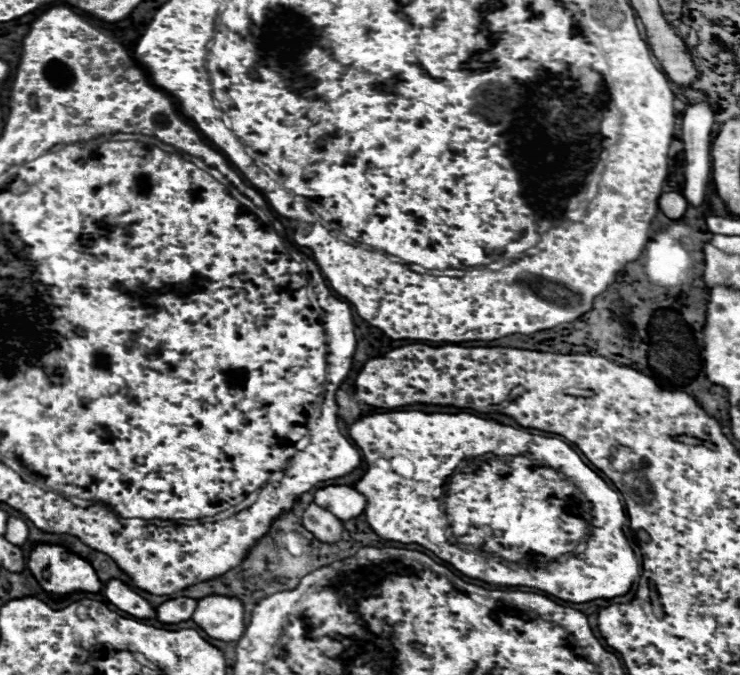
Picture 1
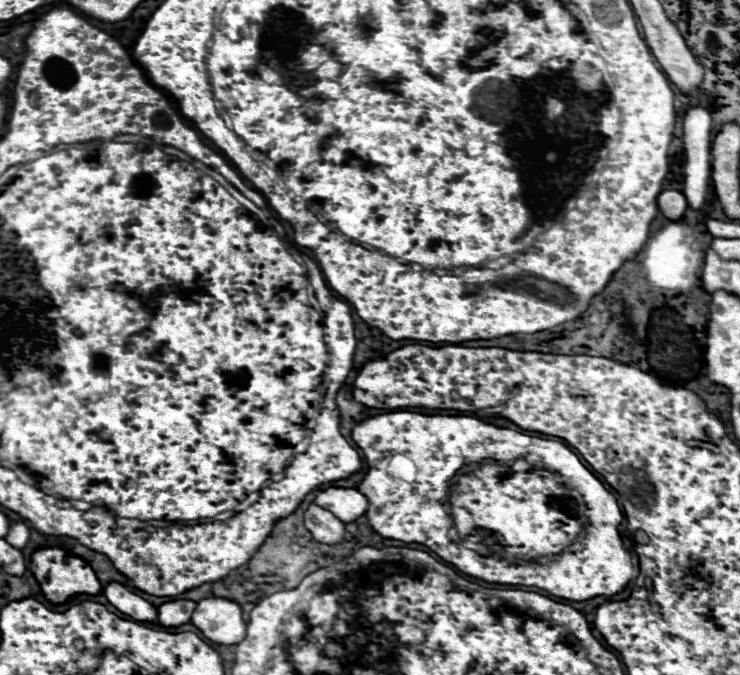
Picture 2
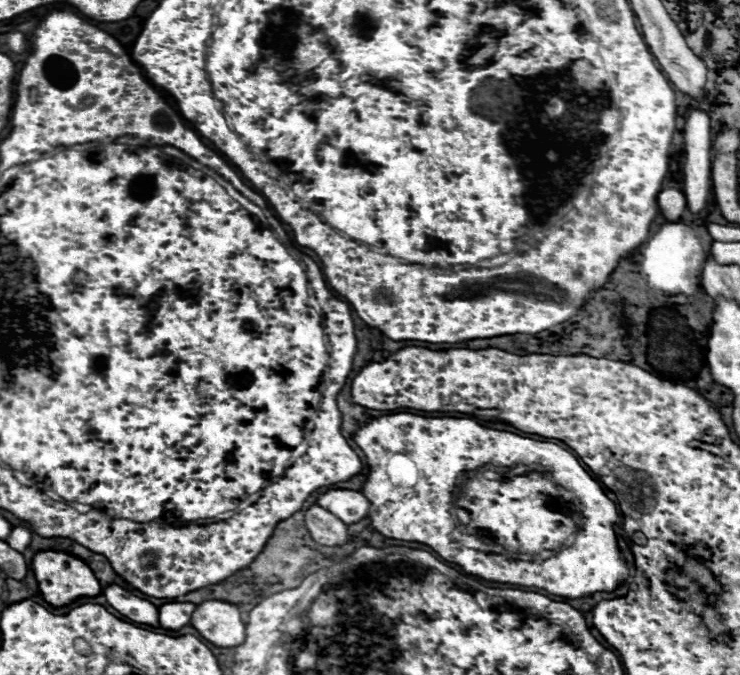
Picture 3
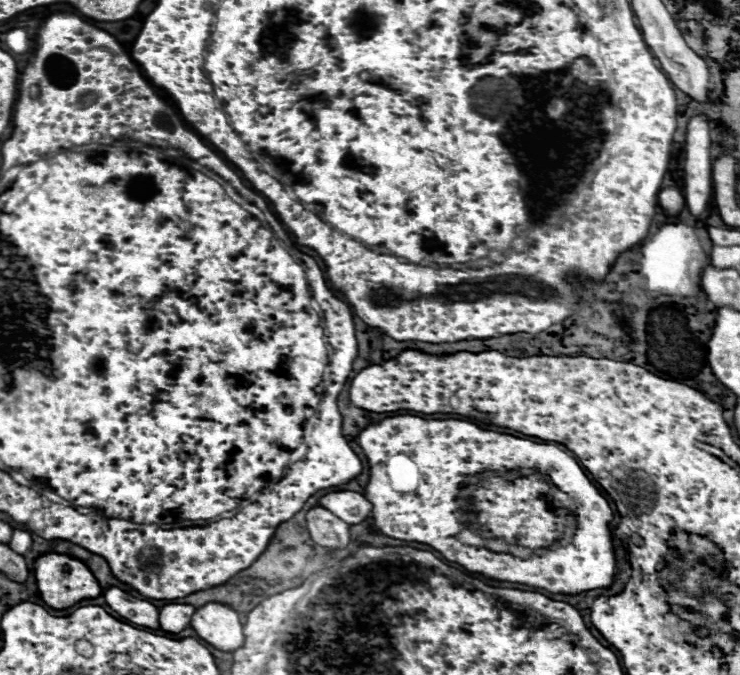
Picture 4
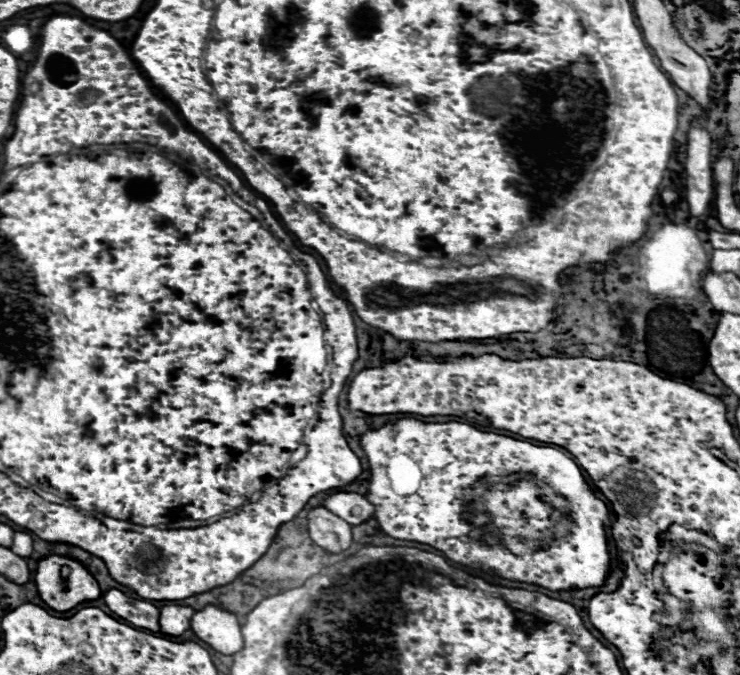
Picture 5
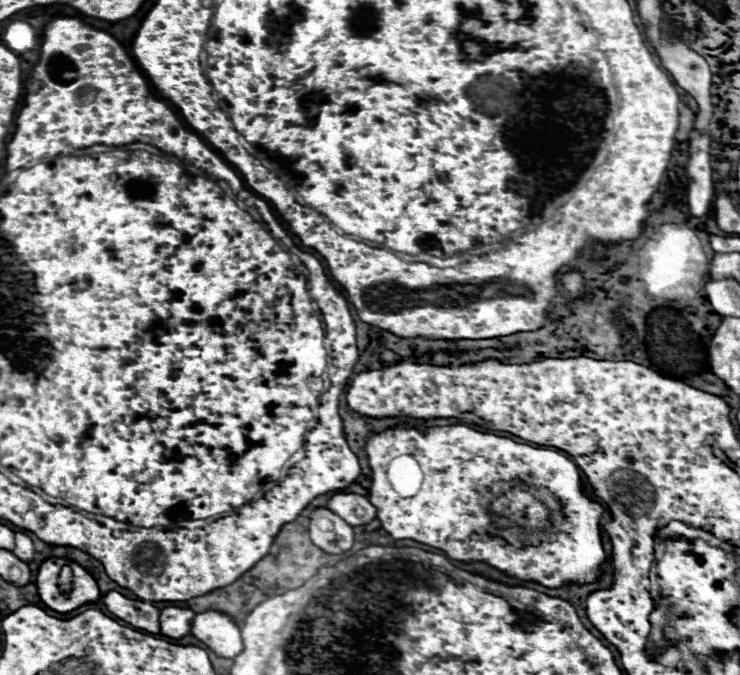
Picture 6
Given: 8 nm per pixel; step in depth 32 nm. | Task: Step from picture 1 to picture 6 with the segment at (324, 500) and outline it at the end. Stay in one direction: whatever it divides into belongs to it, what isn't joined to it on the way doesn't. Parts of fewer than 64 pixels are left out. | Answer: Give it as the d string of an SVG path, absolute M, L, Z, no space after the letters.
M334 494L326 508L346 520L350 526L362 526L376 518L376 508L366 496L360 494Z

